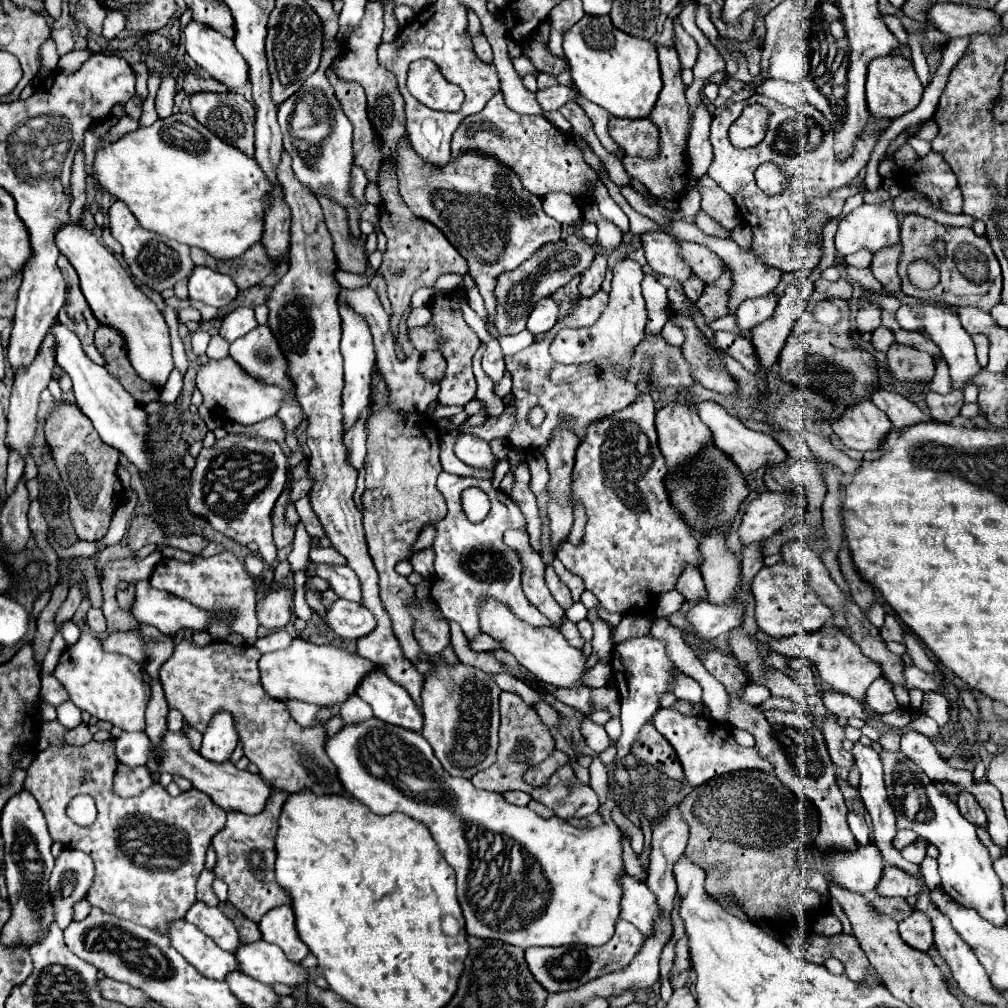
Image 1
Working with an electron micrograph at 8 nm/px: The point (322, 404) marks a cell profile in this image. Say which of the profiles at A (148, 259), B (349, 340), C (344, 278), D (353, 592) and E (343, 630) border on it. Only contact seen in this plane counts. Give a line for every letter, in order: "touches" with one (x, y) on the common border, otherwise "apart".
A: apart
B: touches (342, 366)
C: touches (336, 279)
D: touches (358, 579)
E: touches (373, 616)

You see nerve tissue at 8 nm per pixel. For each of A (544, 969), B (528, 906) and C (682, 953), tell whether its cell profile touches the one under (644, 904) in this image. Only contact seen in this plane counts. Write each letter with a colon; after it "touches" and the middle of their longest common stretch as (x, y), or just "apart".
A: touches (634, 925)
B: touches (621, 895)
C: apart

